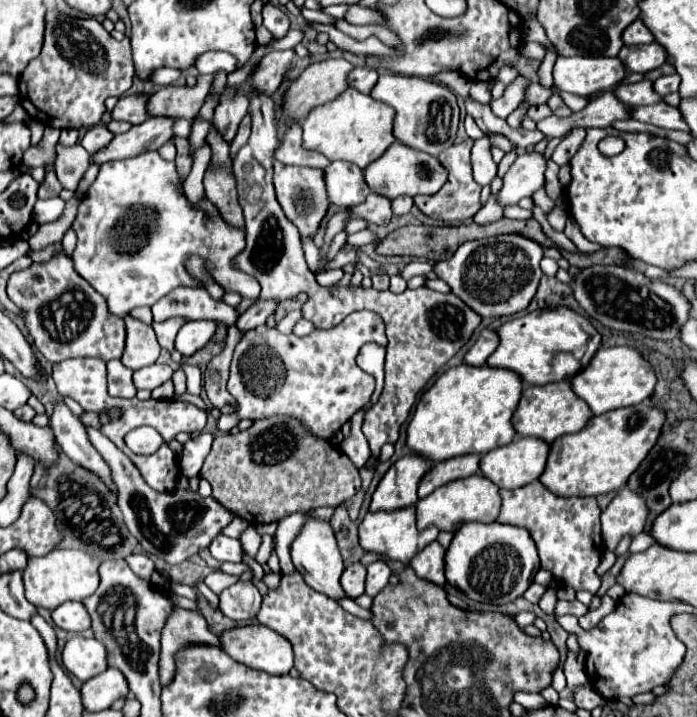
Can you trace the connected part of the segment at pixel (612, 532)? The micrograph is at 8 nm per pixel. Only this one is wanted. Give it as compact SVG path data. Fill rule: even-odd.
M622 488L618 496L602 512L602 538L608 550L620 542L624 534L640 534L646 522L648 508L642 496Z

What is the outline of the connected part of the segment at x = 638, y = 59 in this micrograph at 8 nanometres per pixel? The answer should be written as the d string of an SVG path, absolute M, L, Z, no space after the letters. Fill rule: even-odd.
M658 42L642 44L642 46L624 46L618 58L622 60L628 74L632 72L646 74L650 70L660 68L666 62L666 50Z

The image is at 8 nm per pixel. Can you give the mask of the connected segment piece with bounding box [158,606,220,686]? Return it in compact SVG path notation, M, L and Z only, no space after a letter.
M176 606L166 618L166 626L162 628L160 638L160 684L166 686L174 676L174 654L186 644L218 644L218 638L208 630L206 620L196 610L186 610Z

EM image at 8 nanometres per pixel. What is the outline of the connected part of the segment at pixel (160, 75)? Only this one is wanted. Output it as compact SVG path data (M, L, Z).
M163 67L156 70L152 75L152 82L159 85L171 85L176 84L180 77L180 71Z

